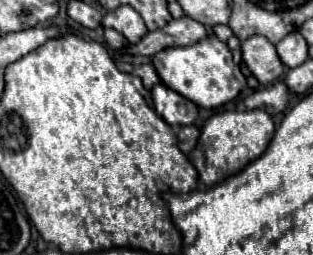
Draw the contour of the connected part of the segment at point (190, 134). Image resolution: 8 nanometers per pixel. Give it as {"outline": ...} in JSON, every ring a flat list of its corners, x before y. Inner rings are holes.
{"outline":[[181,126,177,136,179,136,179,150,181,150,183,154,189,154,189,152,195,148,195,144,197,144,199,130,197,130,195,126]]}

